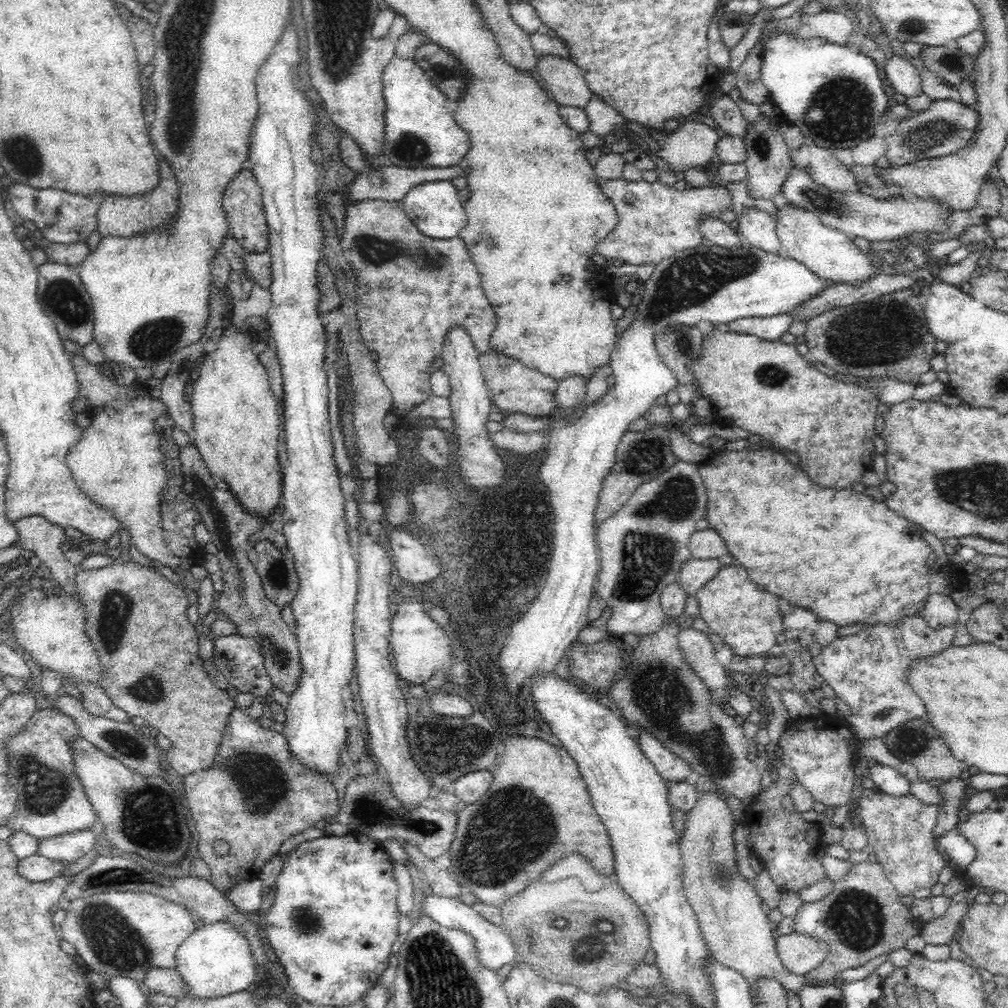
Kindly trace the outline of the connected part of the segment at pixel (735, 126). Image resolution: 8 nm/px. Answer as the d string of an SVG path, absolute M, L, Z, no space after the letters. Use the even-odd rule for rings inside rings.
M722 96L712 106L712 118L715 123L730 136L735 136L744 140L745 132L750 128L750 124L743 118L737 104L727 96Z

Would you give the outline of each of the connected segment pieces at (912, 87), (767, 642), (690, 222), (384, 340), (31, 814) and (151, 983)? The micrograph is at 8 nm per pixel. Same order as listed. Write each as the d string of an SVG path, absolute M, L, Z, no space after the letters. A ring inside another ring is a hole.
M894 55L884 64L883 70L896 93L907 98L923 94L920 73L908 59Z
M742 564L724 566L696 594L699 618L722 638L738 656L766 656L776 646L776 637L784 634L784 615L779 612L778 596L751 582Z
M599 178L599 185L602 192L611 200L618 213L618 226L616 230L608 233L608 236L601 240L595 248L598 254L602 254L607 259L620 258L628 264L653 264L656 266L667 257L674 256L677 252L687 248L696 248L702 243L703 235L700 231L700 224L708 218L718 218L732 210L732 194L728 185L704 185L702 187L687 186L683 190L675 189L674 186L666 186L660 180L648 182L645 179L632 182L631 180L616 179L604 180Z
M360 200L350 204L345 210L345 230L343 238L339 240L340 248L342 249L342 254L348 261L350 268L355 276L356 288L355 295L357 296L357 317L360 325L360 332L367 346L367 349L378 354L378 360L376 360L376 365L385 382L385 385L389 388L391 392L391 397L393 398L393 410L392 413L399 418L407 416L407 413L411 411L414 404L420 404L424 402L430 395L432 391L430 388L430 374L428 374L428 368L436 359L440 357L442 352L442 344L445 343L445 336L454 326L465 328L467 334L473 340L475 349L479 352L489 351L489 338L493 334L494 328L496 328L497 320L496 313L494 313L492 305L490 305L487 296L485 295L484 289L481 285L480 273L478 273L476 265L474 265L471 256L469 255L468 249L464 241L460 237L454 237L448 240L438 240L433 237L426 236L417 230L417 227L409 220L409 217L404 213L402 208L393 208L390 203L385 200Z
M37 710L31 716L21 733L6 740L10 758L9 783L17 792L17 808L5 825L12 833L27 832L38 841L62 834L74 834L76 831L93 830L97 814L76 774L73 752L69 749L69 740L79 734L77 721L67 716L66 720L74 722L74 728L70 724L50 728L46 726L46 716L42 716L40 711ZM64 740L67 740L66 754L70 758L64 758Z
M176 968L148 969L142 986L149 995L160 992L160 994L172 996L178 1001L187 997L187 991L185 991L183 979Z

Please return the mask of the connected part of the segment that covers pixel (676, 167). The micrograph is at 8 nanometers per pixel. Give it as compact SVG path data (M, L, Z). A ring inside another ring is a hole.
M687 122L666 137L662 129L648 131L659 145L653 156L666 163L666 171L674 172L678 177L690 168L710 170L716 164L715 149L720 137L706 124Z

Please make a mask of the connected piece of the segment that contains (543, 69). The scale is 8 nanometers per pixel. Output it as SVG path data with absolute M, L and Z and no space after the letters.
M544 55L537 61L536 77L559 106L572 106L586 110L588 102L594 95L587 88L580 67L565 57Z

